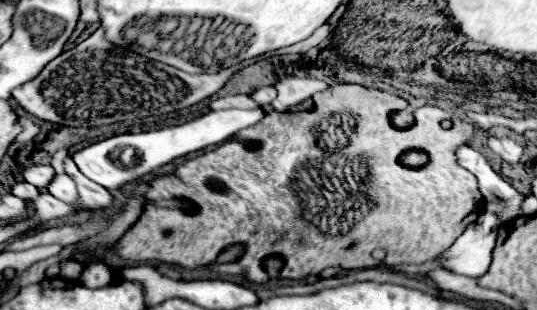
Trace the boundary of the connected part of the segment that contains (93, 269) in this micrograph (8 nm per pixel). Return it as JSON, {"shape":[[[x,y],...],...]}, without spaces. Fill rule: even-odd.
{"shape":[[[92,263],[80,277],[80,283],[86,287],[104,287],[112,283],[112,271],[104,263]]]}

